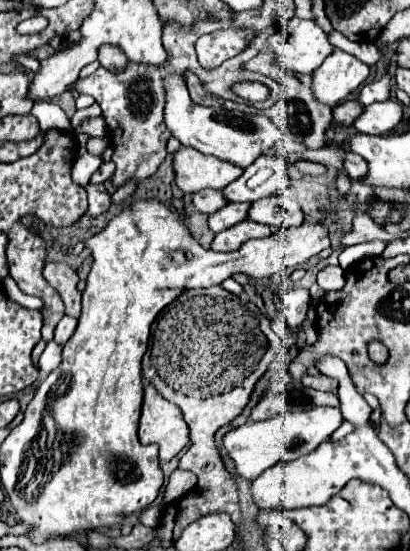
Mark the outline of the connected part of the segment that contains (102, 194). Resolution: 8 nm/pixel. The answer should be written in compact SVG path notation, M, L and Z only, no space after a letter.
M88 185L88 213L100 215L110 207L110 193L104 185Z

